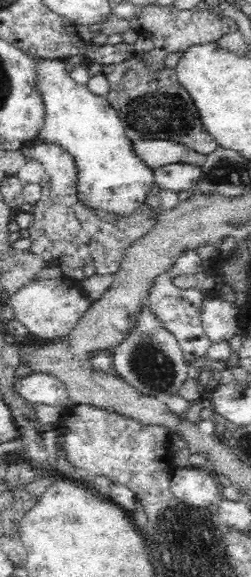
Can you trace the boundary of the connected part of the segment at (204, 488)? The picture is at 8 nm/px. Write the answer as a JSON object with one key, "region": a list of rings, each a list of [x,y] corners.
{"region":[[[175,468],[170,479],[171,494],[195,508],[218,504],[223,499],[220,488],[206,468]]]}

